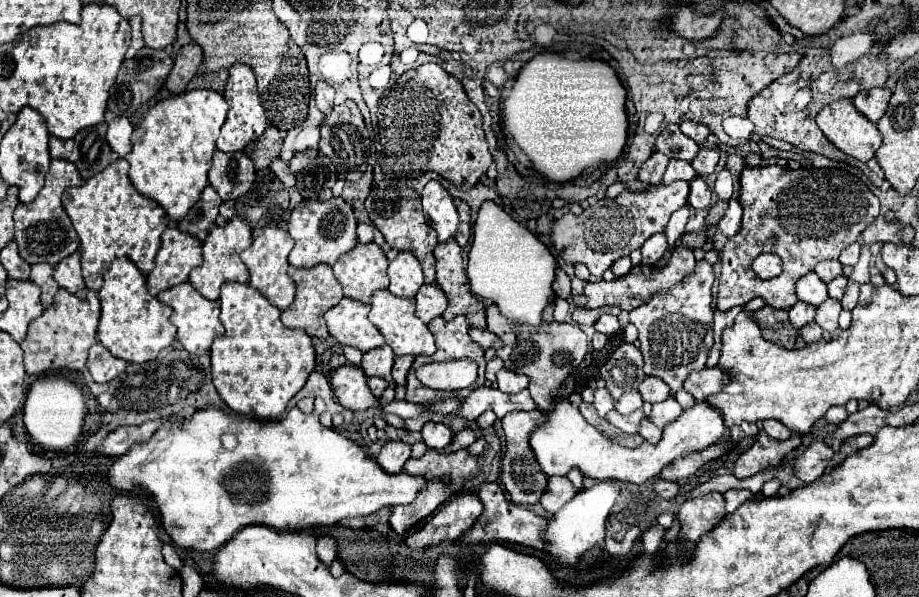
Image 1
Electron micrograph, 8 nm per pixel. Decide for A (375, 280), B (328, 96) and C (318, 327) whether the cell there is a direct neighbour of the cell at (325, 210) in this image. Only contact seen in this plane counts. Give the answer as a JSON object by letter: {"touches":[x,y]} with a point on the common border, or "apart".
{"A":{"touches":[344,253]},"B":"apart","C":{"touches":[311,266]}}

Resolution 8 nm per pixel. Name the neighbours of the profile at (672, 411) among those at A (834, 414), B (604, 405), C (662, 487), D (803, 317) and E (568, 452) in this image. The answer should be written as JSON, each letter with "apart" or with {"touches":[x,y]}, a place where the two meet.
{"A":"apart","B":"apart","C":"apart","D":"apart","E":{"touches":[673,420]}}

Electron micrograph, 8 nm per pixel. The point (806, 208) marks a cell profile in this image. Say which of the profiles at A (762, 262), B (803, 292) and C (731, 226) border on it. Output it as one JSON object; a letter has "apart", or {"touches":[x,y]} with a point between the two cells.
{"A":{"touches":[772,277]},"B":{"touches":[796,283]},"C":{"touches":[741,218]}}

